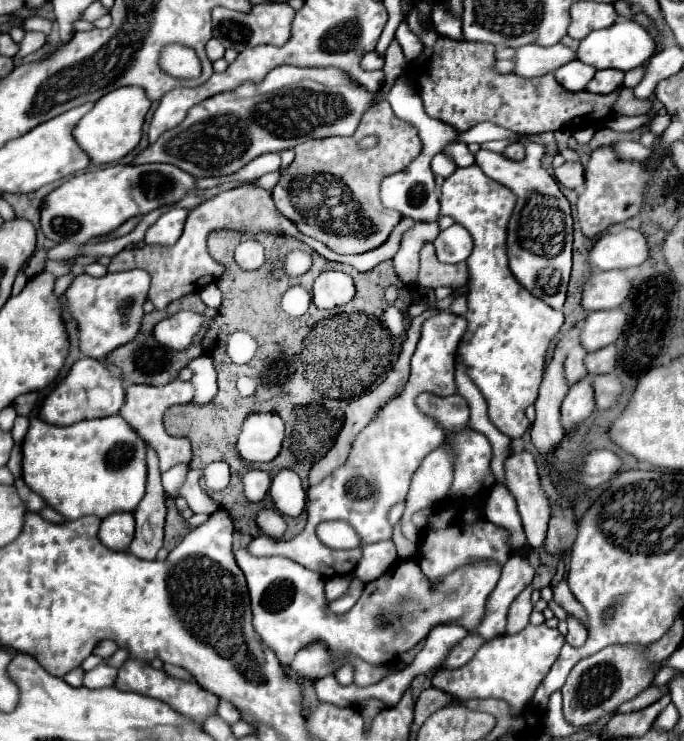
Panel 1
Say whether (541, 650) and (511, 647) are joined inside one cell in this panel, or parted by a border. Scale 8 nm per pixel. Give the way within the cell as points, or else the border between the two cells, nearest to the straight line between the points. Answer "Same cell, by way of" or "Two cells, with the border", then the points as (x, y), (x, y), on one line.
Same cell, by way of (522, 657)

